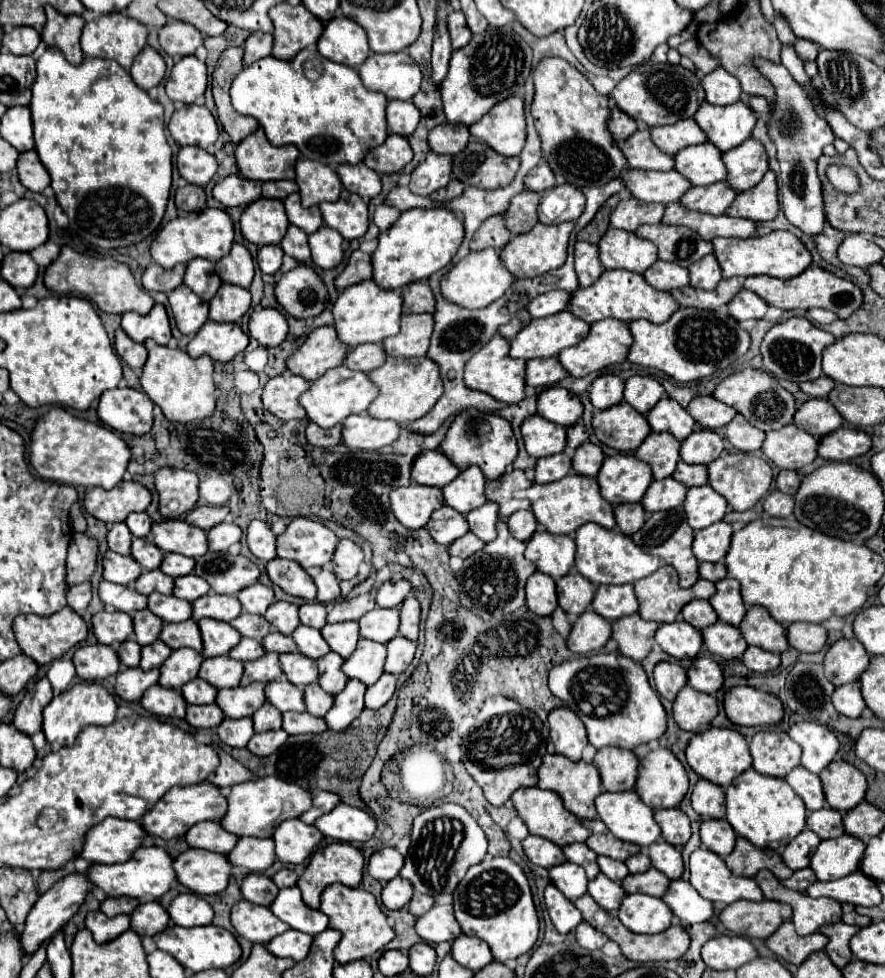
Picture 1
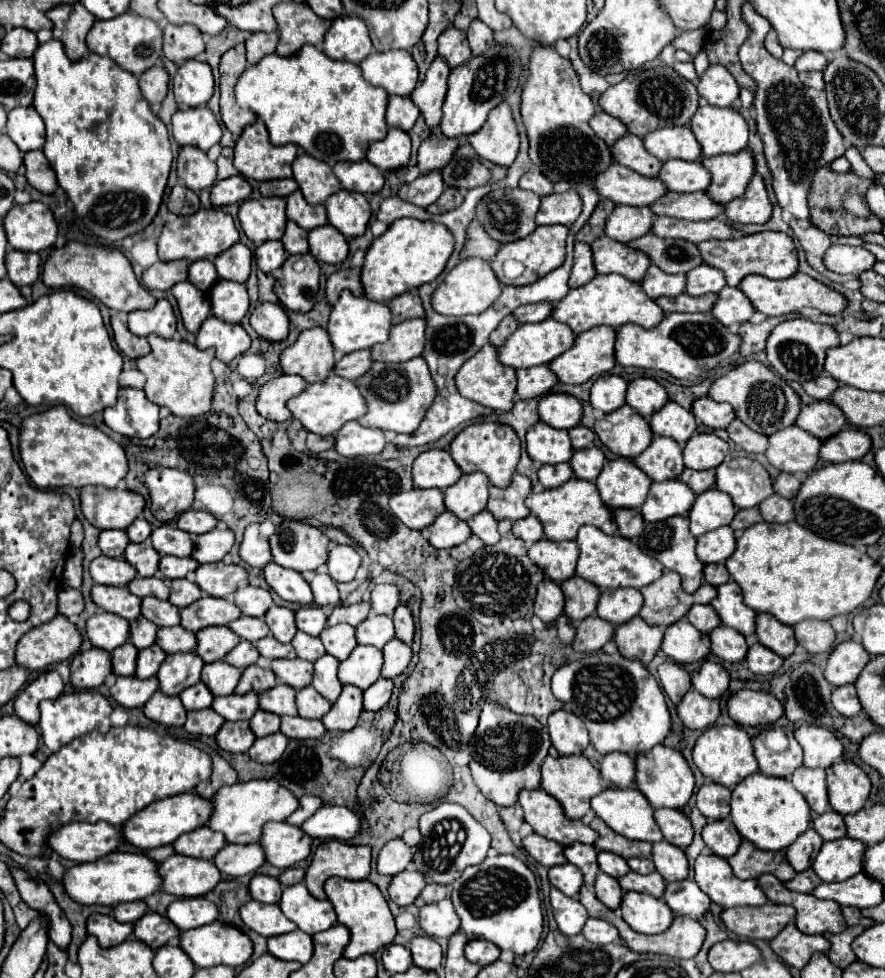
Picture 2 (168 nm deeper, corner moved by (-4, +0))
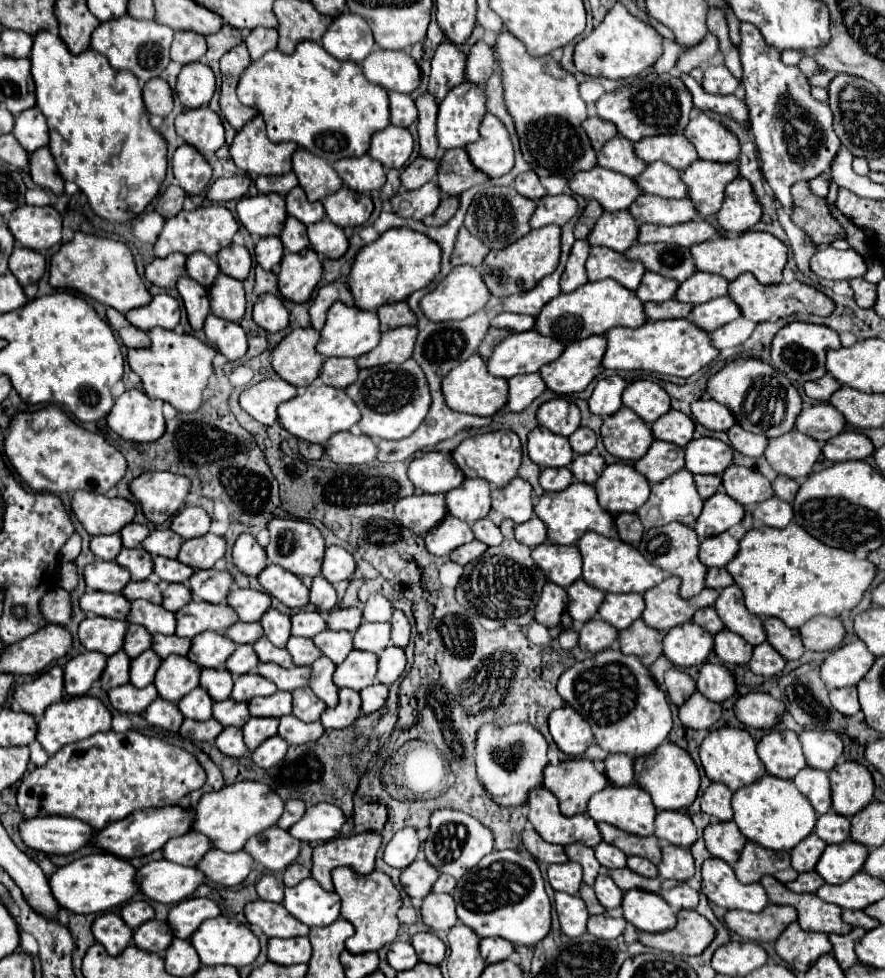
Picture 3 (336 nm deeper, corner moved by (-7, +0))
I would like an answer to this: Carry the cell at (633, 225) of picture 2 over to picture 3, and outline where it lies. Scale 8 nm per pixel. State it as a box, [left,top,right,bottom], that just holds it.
[587,210,639,252]

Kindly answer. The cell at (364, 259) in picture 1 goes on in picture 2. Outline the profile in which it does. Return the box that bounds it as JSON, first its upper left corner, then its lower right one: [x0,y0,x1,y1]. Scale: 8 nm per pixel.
[326,268,362,304]

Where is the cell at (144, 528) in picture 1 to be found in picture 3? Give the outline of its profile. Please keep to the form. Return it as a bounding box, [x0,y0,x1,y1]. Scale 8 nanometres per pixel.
[121,522,149,548]

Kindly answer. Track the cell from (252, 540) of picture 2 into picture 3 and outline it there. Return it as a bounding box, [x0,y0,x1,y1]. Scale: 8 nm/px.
[233,534,267,576]

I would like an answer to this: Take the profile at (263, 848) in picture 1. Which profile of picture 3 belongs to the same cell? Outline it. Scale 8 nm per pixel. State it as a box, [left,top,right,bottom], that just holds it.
[199,850,253,886]

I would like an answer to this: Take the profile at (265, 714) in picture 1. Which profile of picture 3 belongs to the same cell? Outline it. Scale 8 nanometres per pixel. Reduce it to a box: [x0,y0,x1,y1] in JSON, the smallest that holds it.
[243,716,279,750]

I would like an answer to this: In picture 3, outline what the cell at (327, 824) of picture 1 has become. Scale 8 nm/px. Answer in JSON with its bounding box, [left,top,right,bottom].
[289,804,347,842]

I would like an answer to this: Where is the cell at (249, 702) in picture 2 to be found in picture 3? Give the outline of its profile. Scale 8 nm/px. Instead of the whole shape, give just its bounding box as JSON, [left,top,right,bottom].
[213,700,251,726]

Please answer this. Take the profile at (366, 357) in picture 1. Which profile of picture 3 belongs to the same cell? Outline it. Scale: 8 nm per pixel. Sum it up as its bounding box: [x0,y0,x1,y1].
[321,358,359,388]

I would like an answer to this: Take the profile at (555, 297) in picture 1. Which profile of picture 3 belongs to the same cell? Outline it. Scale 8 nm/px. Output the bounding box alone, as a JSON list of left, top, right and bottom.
[493,314,535,332]

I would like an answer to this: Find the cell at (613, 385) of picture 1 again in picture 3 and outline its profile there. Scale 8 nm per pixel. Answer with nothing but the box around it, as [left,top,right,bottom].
[589,374,627,418]

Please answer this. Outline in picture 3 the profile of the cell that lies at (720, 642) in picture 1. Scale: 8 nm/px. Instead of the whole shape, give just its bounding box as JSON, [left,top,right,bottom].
[715,628,751,664]

